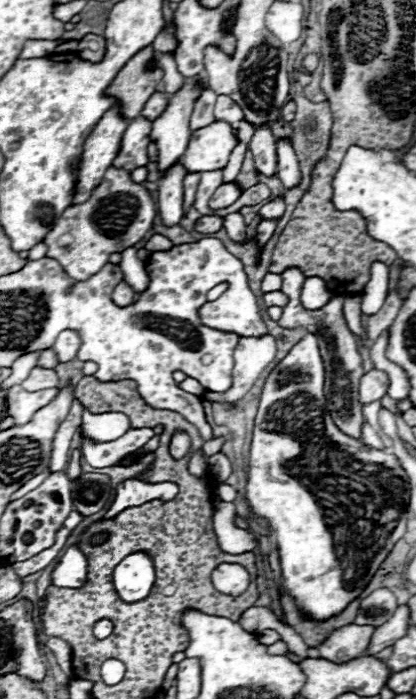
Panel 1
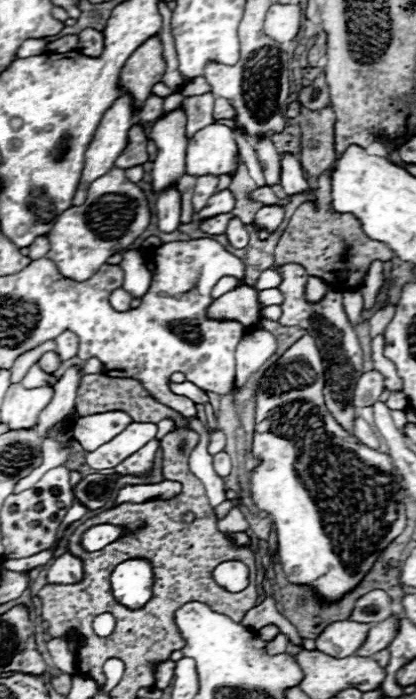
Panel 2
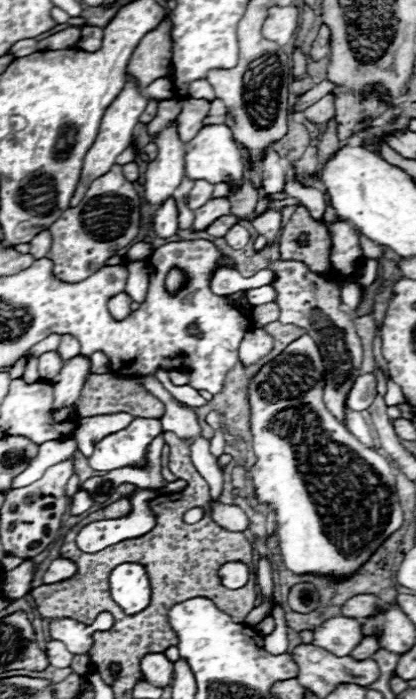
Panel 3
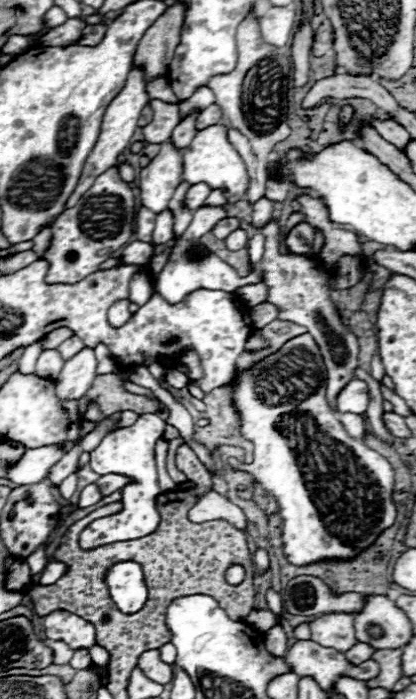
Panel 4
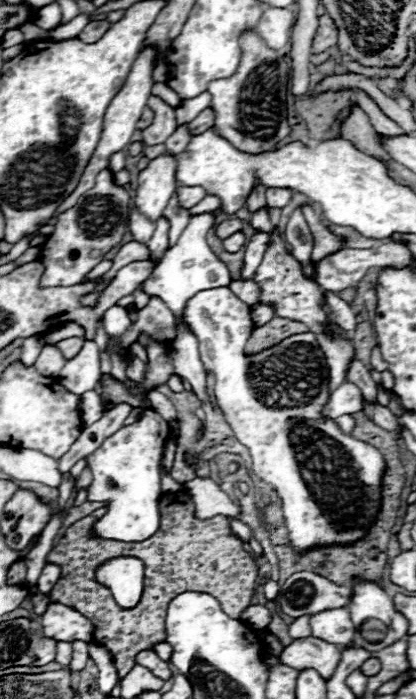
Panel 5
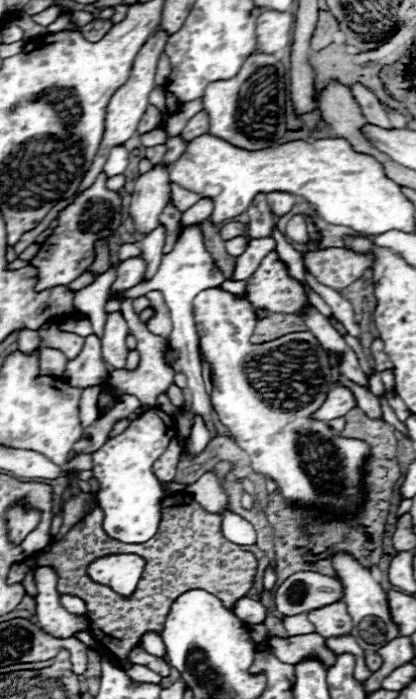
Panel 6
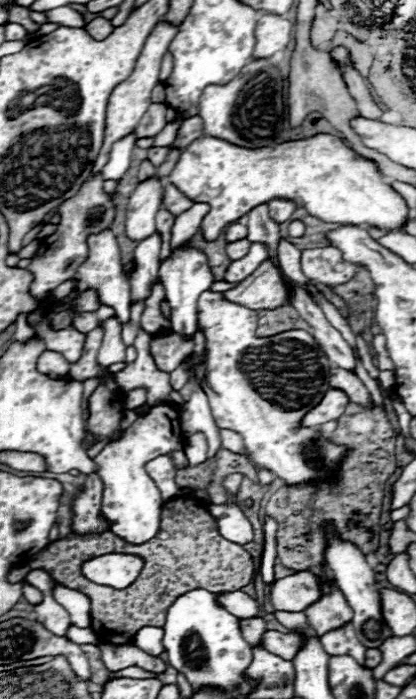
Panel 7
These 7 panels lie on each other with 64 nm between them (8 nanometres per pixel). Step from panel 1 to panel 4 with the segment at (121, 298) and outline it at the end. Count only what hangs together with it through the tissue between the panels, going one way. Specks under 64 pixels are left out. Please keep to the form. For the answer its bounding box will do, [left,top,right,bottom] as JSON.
[108,300,132,328]

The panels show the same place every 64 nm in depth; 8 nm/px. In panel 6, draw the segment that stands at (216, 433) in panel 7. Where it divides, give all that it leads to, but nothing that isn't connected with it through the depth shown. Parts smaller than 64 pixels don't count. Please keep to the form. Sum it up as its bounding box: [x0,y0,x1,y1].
[126,226,226,438]

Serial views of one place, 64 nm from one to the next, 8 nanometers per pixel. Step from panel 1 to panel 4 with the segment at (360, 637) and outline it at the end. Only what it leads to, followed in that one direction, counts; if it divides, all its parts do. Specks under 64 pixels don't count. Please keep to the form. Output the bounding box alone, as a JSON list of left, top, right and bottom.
[310,612,356,652]

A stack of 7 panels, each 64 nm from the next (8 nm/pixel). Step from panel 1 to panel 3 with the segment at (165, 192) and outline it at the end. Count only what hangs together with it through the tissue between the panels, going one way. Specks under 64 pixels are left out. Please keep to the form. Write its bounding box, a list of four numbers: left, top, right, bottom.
[154,198,178,238]

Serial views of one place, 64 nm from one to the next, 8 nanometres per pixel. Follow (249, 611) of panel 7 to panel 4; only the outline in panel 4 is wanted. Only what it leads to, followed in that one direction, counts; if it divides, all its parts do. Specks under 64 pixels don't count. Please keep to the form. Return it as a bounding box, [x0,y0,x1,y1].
[246,608,274,632]

